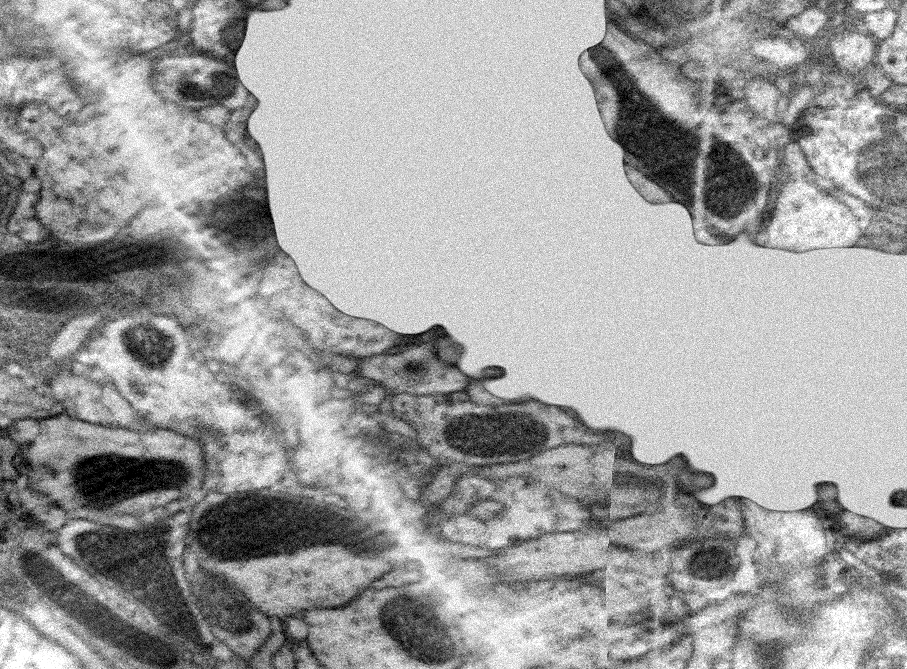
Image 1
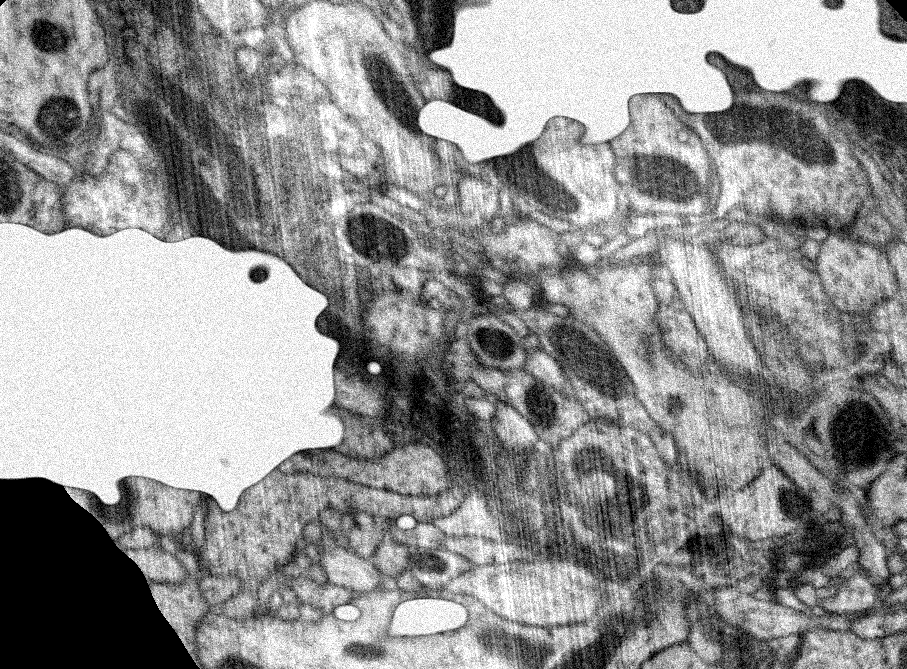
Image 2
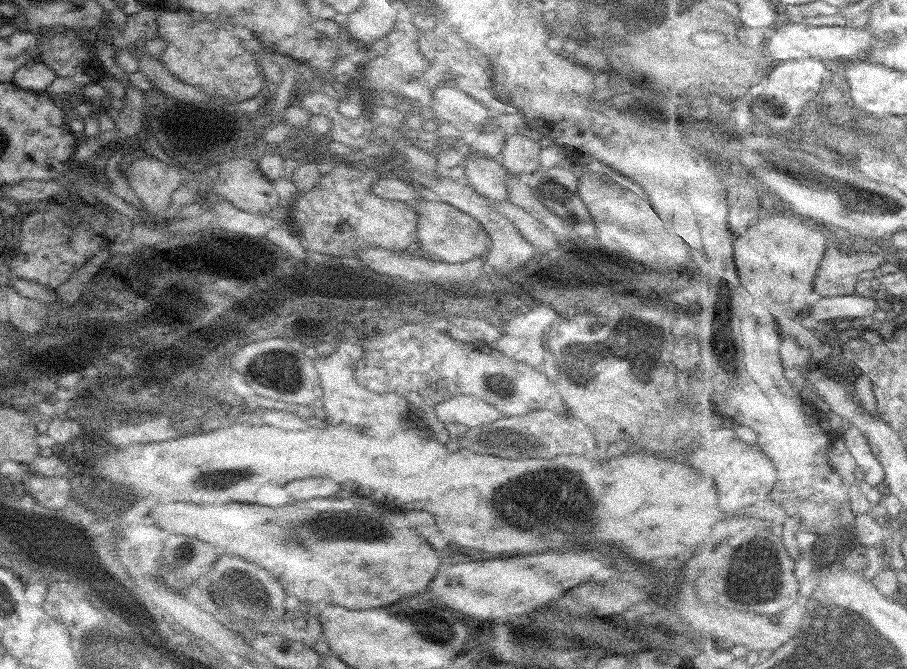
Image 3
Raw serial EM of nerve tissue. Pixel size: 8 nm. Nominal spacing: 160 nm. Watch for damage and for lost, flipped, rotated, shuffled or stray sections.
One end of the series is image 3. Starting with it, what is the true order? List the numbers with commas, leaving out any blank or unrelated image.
3, 2, 1

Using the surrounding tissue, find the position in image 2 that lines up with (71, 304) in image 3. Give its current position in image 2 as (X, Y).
(178, 142)

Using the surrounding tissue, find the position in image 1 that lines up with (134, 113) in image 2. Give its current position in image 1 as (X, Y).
(29, 254)

